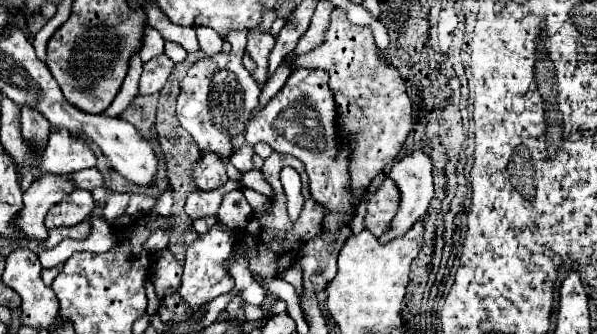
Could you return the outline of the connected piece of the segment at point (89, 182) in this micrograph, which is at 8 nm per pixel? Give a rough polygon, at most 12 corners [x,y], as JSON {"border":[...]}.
{"border":[[95,167],[73,173],[81,189],[93,191],[105,185]]}

